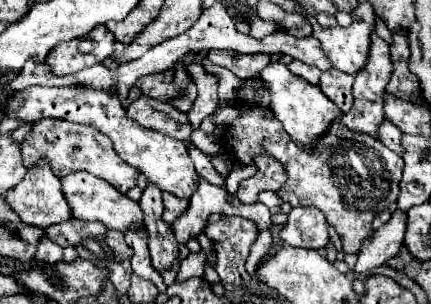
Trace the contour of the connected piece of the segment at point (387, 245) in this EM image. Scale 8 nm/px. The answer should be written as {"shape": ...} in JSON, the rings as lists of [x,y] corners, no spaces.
{"shape":[[[395,210],[389,222],[385,222],[385,226],[373,230],[373,234],[363,240],[359,250],[359,260],[355,264],[357,274],[371,272],[375,266],[385,264],[389,258],[393,258],[399,252],[405,236],[405,220],[407,214]]]}

